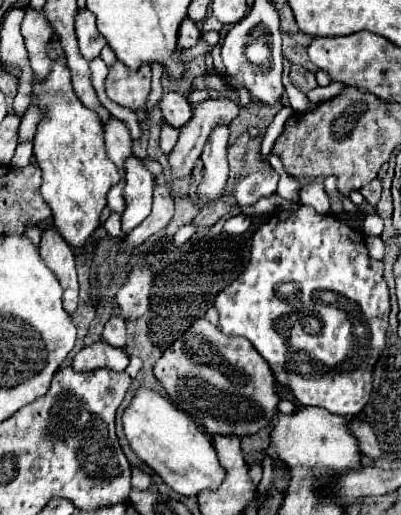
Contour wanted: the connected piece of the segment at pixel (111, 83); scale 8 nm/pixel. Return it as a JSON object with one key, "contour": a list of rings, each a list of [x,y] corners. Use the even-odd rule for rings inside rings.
{"contour":[[[121,62],[109,68],[107,80],[107,96],[129,110],[145,110],[147,98],[151,94],[151,68],[141,66],[137,72],[127,70]]]}

